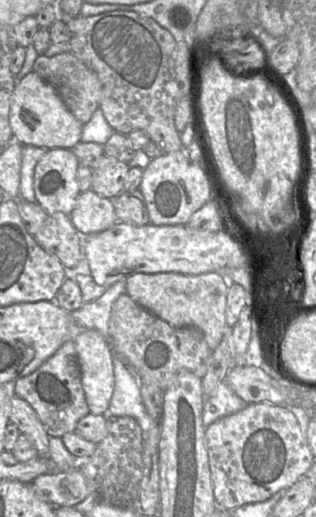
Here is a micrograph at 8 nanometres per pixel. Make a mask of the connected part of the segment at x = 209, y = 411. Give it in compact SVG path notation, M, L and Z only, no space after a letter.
M224 381L218 385L211 396L206 396L202 422L204 427L208 427L222 417L241 411L249 405L241 399Z

